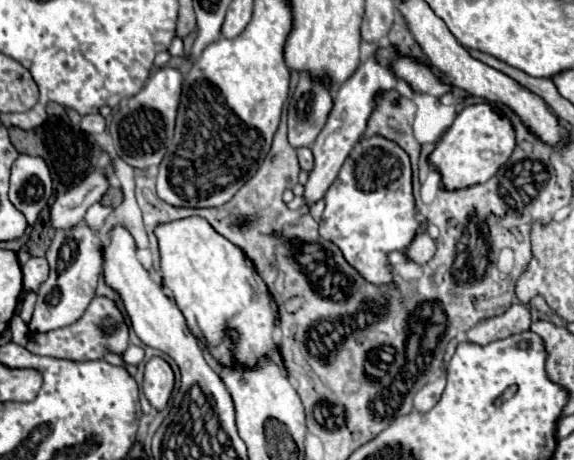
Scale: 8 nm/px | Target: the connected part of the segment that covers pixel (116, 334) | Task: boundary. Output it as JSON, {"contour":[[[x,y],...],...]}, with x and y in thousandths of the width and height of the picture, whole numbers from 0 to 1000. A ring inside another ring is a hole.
{"contour":[[[166,643],[134,700],[127,700],[124,709],[113,709],[113,713],[78,722],[78,726],[61,722],[51,730],[51,743],[44,757],[57,770],[141,787],[141,783],[179,778],[186,765],[214,770],[221,761],[221,752],[225,752],[225,713],[218,704],[211,674],[204,670],[204,661],[197,652],[190,652],[183,643]]]}

